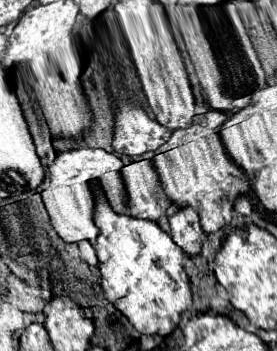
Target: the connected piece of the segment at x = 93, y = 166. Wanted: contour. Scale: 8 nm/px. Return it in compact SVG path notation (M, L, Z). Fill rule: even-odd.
M72 149L72 151L62 151L56 155L54 163L48 167L50 171L50 185L48 189L42 191L44 205L48 209L48 215L52 219L54 231L68 243L78 243L78 241L94 241L98 237L98 227L92 221L94 213L94 199L90 189L92 179L102 177L98 182L102 183L102 189L116 213L124 211L126 205L126 195L124 195L124 183L120 176L120 169L124 167L122 159L114 153L108 153L104 149Z

